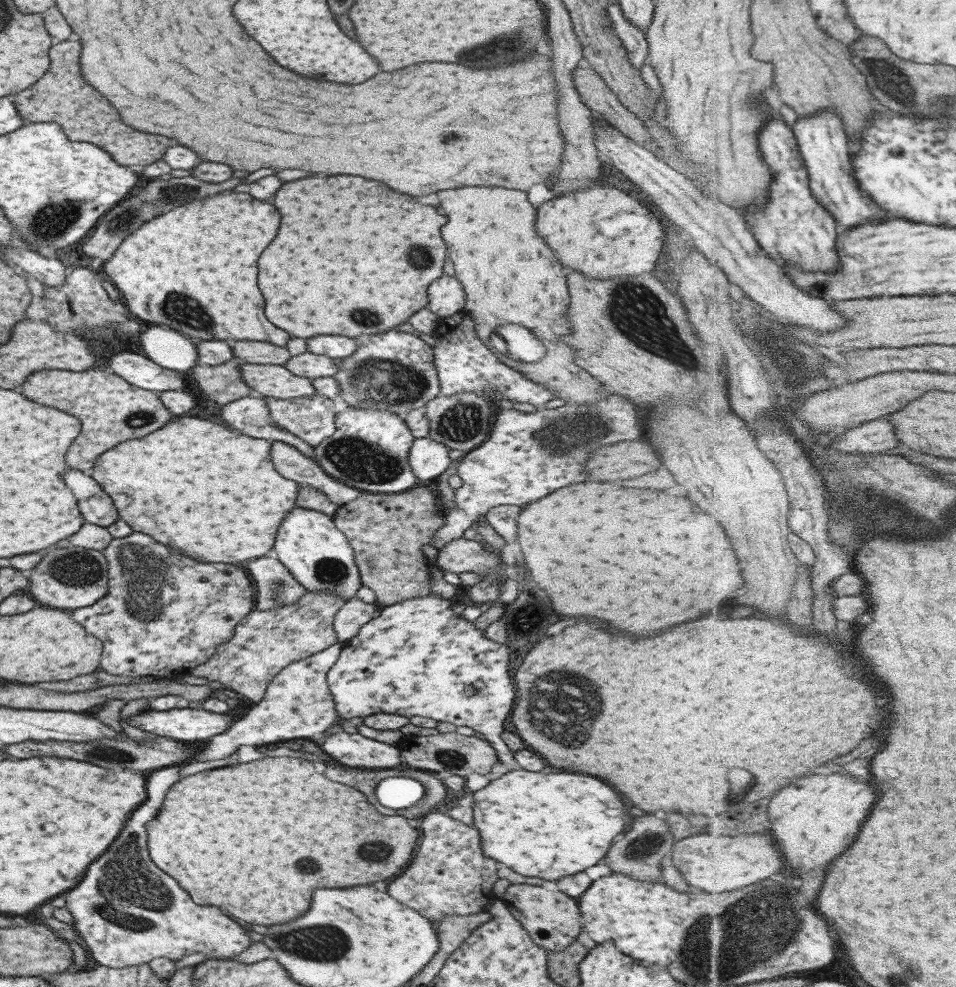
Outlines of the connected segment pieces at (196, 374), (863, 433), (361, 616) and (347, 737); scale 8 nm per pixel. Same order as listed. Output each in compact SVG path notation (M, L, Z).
M232 357L217 366L195 364L190 370L202 396L222 406L235 399L253 394L240 379L240 370L238 369L240 366L241 361Z
M882 417L841 432L831 447L844 454L876 454L895 448L900 441L895 436L895 425Z
M356 596L348 598L335 614L332 622L336 632L336 642L342 643L353 638L366 622L373 618L375 605L361 602Z
M335 732L325 738L321 750L351 768L395 768L399 764L397 746L369 740L358 733Z

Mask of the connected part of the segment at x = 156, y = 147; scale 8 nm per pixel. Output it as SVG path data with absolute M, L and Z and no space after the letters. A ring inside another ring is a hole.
M67 40L53 44L47 50L49 70L43 74L41 80L37 80L37 88L33 84L27 90L15 93L15 96L8 96L17 114L25 123L54 122L57 126L61 126L67 140L93 142L95 146L101 146L101 150L109 152L109 156L121 166L140 169L159 160L163 150L177 142L157 136L157 134L143 134L143 132L131 130L125 124L121 124L117 112L109 106L109 102L105 102L105 98L101 98L79 76L79 66L77 66L79 50L81 50L79 42L67 42ZM69 112L71 112L71 116L69 116ZM135 164L139 164L139 166L135 166Z

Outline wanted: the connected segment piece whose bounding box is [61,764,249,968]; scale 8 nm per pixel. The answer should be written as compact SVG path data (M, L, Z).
M174 764L169 768L165 766L165 768L151 772L151 776L145 782L147 798L141 802L141 806L137 810L133 810L133 814L129 814L121 834L111 842L111 846L95 862L91 862L91 868L85 870L81 882L75 886L75 892L69 890L69 892L61 894L61 898L65 900L65 908L72 916L72 927L76 930L81 941L85 943L87 952L101 966L107 968L139 966L148 963L153 958L178 961L183 956L195 953L204 954L206 958L229 959L241 955L249 946L247 932L239 924L235 924L225 914L219 914L219 910L215 906L193 904L189 900L187 892L181 890L177 886L177 882L173 882L173 878L169 878L167 874L157 870L147 856L145 828L143 826L145 826L145 822L155 818L157 810L161 808L163 794L167 792L167 788L173 782L177 782L177 772L180 768L181 766Z

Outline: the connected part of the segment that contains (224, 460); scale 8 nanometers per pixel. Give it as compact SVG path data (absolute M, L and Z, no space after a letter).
M177 418L173 422L169 422L167 426L163 426L161 430L155 430L153 434L147 434L145 438L139 440L129 440L129 442L121 442L112 446L109 450L102 452L96 462L93 464L93 472L91 478L99 484L103 492L112 499L113 506L116 508L118 518L129 525L132 532L143 532L149 534L155 542L167 544L171 548L183 550L185 556L195 558L199 562L223 562L223 564L235 564L235 562L243 562L243 560L251 560L251 558L259 558L263 556L271 546L273 546L273 538L277 532L277 526L283 518L285 512L289 512L293 508L295 502L295 494L297 494L297 484L289 482L285 478L281 478L271 460L269 460L269 444L263 439L247 438L241 436L237 432L231 432L219 424L207 422L207 420L199 420L199 418Z

